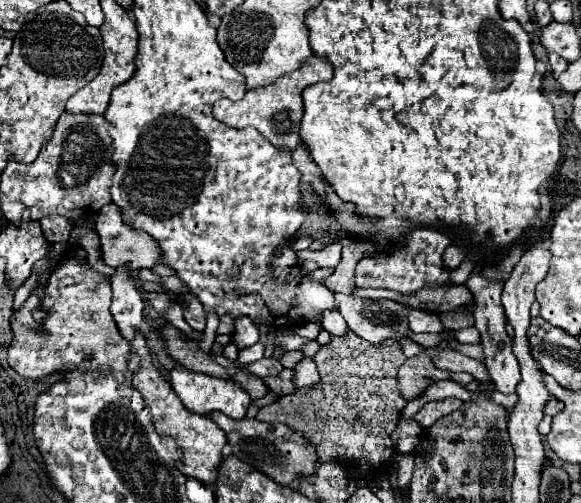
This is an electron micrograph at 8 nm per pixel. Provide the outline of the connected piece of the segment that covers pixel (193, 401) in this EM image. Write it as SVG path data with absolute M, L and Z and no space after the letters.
M175 368L173 372L169 372L169 382L171 382L175 394L181 398L181 402L187 406L187 410L191 410L199 416L209 416L213 412L223 412L223 414L231 416L233 420L241 420L241 418L245 418L247 406L251 404L249 394L233 380L211 378L211 376L191 372L187 368Z

